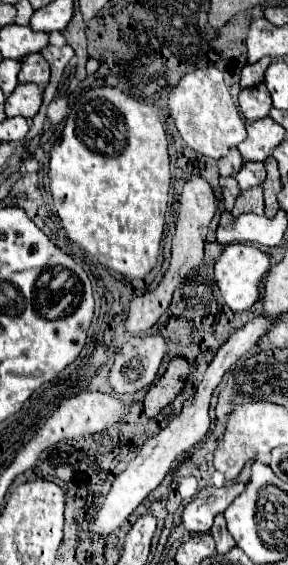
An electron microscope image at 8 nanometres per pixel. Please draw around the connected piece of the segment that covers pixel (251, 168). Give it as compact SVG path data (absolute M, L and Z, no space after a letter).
M244 162L244 166L236 174L236 180L238 180L238 184L240 184L242 190L260 186L264 182L264 178L266 178L264 162Z

